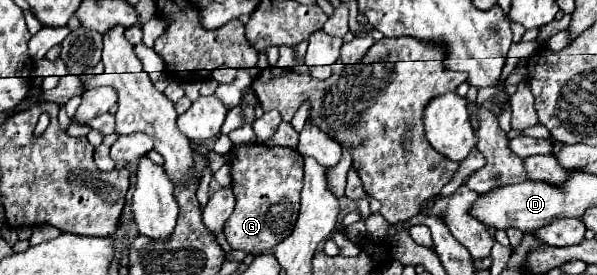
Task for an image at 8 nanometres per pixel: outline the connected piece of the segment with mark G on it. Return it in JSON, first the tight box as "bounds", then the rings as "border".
{"bounds":[225,143,303,255],"border":[[[245,143],[233,149],[231,159],[231,189],[237,199],[235,211],[225,225],[225,237],[233,249],[263,249],[245,251],[251,255],[269,253],[277,243],[293,231],[299,211],[299,193],[303,183],[303,157],[289,147],[267,147],[261,143]]]}

